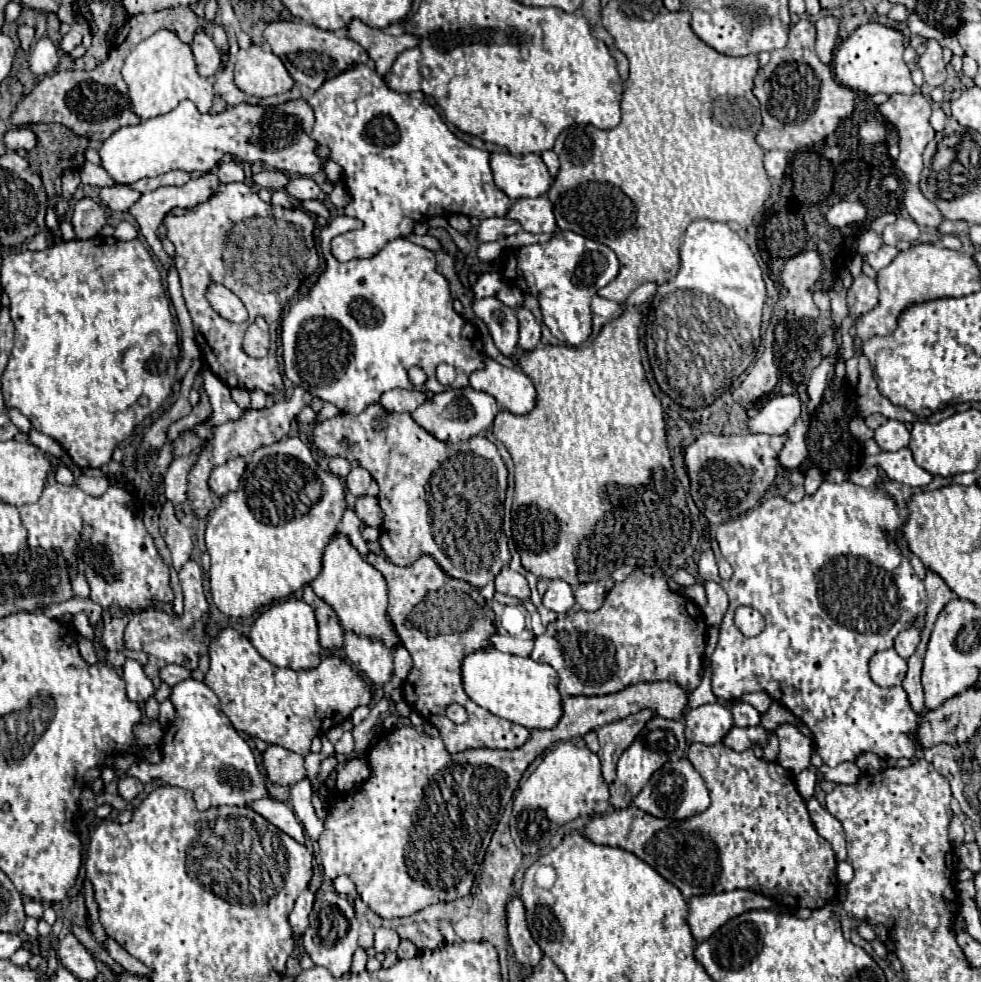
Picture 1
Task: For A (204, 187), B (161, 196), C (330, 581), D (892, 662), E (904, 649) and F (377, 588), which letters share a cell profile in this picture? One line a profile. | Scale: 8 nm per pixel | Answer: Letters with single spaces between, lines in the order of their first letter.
A B
C F
D
E

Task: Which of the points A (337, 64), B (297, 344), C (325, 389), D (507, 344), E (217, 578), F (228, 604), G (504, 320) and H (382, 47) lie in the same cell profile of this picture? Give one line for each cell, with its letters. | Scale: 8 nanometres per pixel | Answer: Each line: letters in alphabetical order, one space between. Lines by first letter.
A
B C
D G
E F
H

